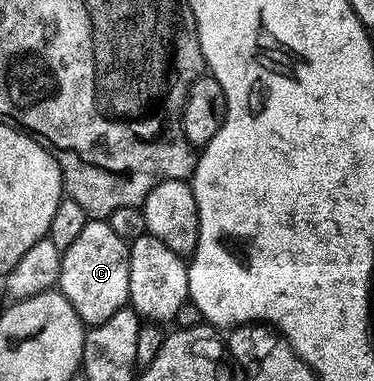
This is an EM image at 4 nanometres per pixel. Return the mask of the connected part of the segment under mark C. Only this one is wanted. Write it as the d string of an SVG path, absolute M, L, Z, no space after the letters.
M89 219L86 230L78 234L69 248L63 249L60 257L58 290L74 306L85 325L91 326L114 318L118 310L129 303L130 290L129 241L118 238L107 219Z

